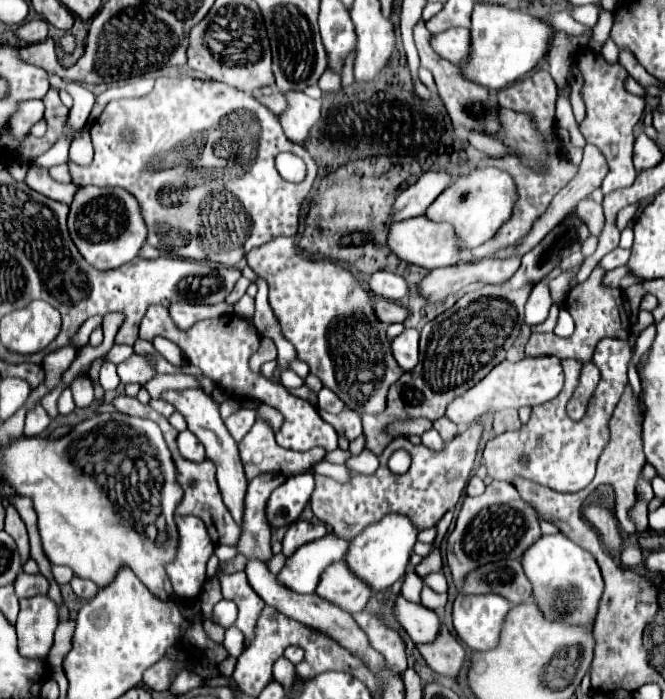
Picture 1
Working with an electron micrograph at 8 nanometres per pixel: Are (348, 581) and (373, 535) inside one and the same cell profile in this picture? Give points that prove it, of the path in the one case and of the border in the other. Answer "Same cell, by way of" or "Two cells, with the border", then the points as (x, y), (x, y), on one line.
Two cells, with the border (346, 564), (351, 571), (355, 572), (357, 577), (364, 579), (365, 583), (370, 585), (374, 592)

